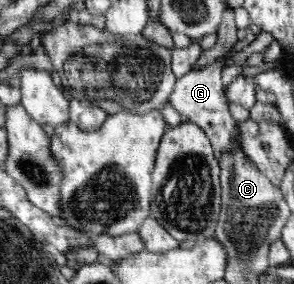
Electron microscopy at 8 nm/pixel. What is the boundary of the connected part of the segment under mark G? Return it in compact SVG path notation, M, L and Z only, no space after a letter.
M249 38L237 40L227 55L219 58L219 61L209 63L209 65L205 65L199 71L189 71L181 78L177 78L173 91L168 98L168 104L175 111L178 111L184 120L190 120L191 123L198 125L205 132L216 155L223 152L231 152L232 154L232 149L237 146L237 140L234 137L236 121L229 112L229 102L224 94L223 83L220 77L221 72L228 61L227 56L233 55L235 51L243 51L243 48L248 43Z

